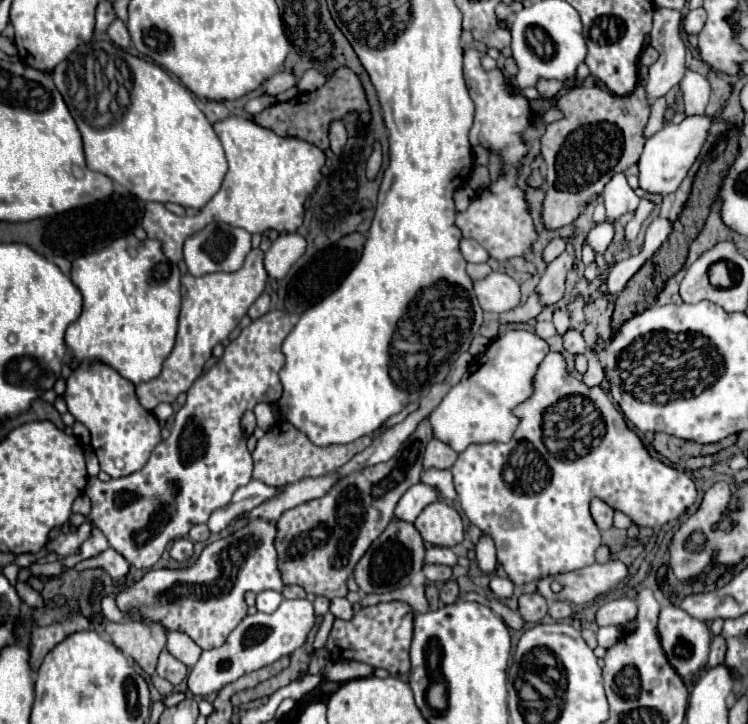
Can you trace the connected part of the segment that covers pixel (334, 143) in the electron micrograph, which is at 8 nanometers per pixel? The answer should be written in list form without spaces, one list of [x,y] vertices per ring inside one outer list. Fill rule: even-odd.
[[[334,121],[332,123],[332,129],[330,129],[330,149],[334,151],[334,155],[340,155],[344,145],[346,145],[346,129],[344,129],[344,123],[342,121]]]

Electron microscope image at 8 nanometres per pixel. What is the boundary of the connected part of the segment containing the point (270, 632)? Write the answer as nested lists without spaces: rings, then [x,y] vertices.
[[[284,599],[282,605],[274,613],[254,613],[246,615],[240,625],[228,635],[226,643],[218,649],[202,651],[198,663],[192,667],[188,675],[188,691],[194,697],[206,697],[210,693],[220,691],[224,685],[234,683],[238,677],[258,671],[284,655],[290,655],[298,647],[304,645],[310,629],[316,623],[314,607],[308,599]]]

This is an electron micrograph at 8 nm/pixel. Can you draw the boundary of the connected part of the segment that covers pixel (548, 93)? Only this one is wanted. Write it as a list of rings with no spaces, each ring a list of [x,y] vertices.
[[[540,81],[540,83],[536,85],[538,93],[540,93],[544,99],[554,97],[554,95],[560,91],[560,87],[562,87],[562,83],[558,83],[558,81]]]

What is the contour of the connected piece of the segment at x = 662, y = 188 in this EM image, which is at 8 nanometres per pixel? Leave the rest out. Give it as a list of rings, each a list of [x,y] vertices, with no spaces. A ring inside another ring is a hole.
[[[694,115],[694,117],[686,117],[680,125],[668,123],[658,133],[648,137],[644,151],[638,159],[640,189],[644,189],[646,193],[652,193],[652,195],[662,195],[662,197],[672,195],[680,187],[680,183],[686,177],[692,163],[698,159],[700,149],[708,137],[708,129],[710,129],[710,119]]]

